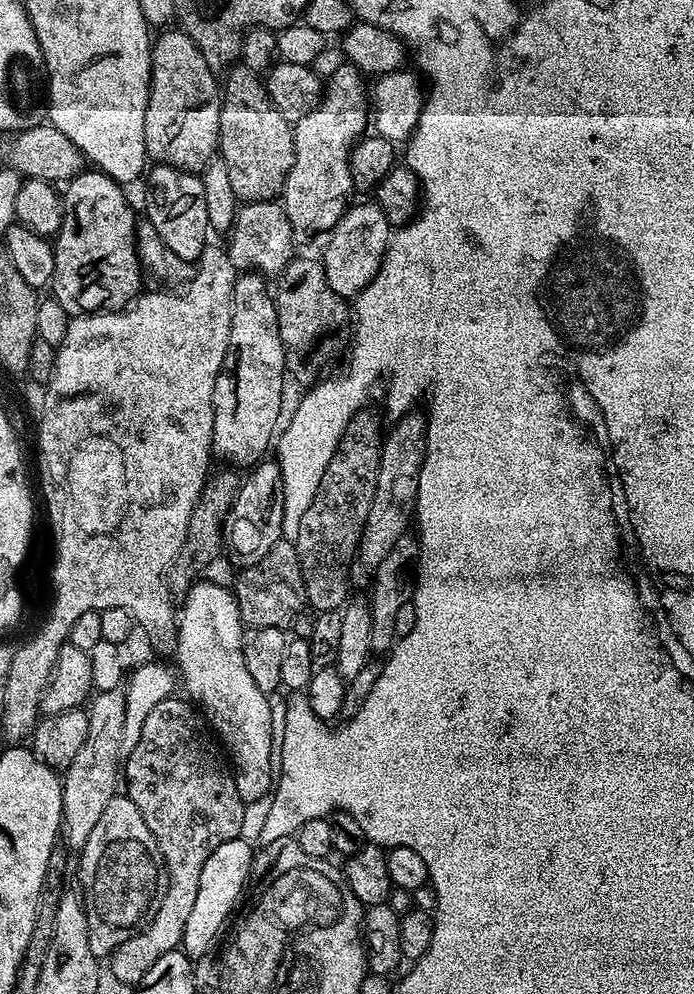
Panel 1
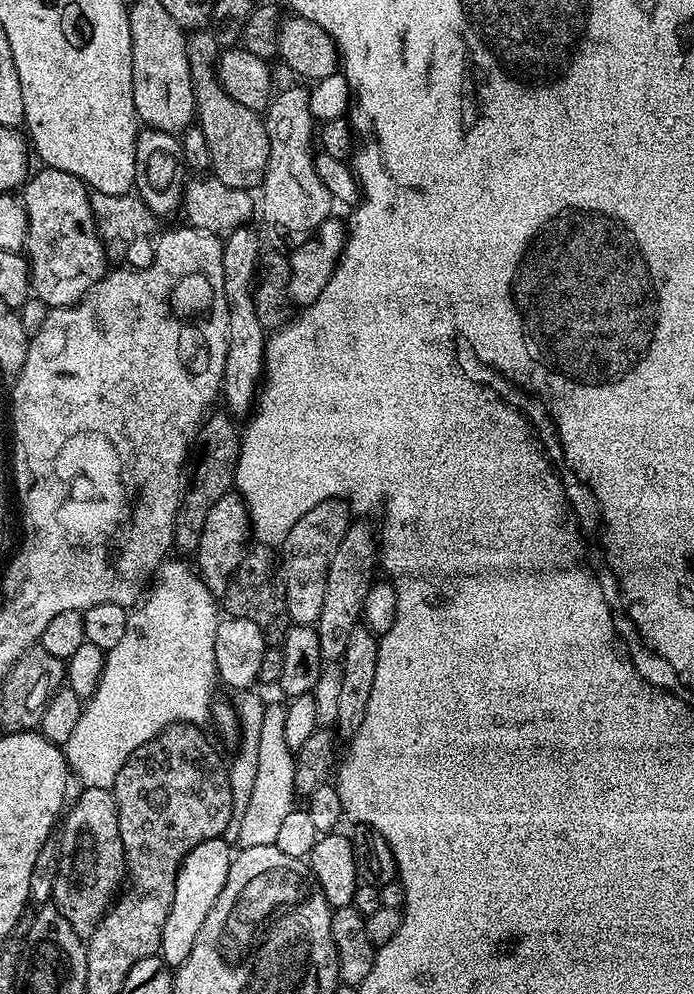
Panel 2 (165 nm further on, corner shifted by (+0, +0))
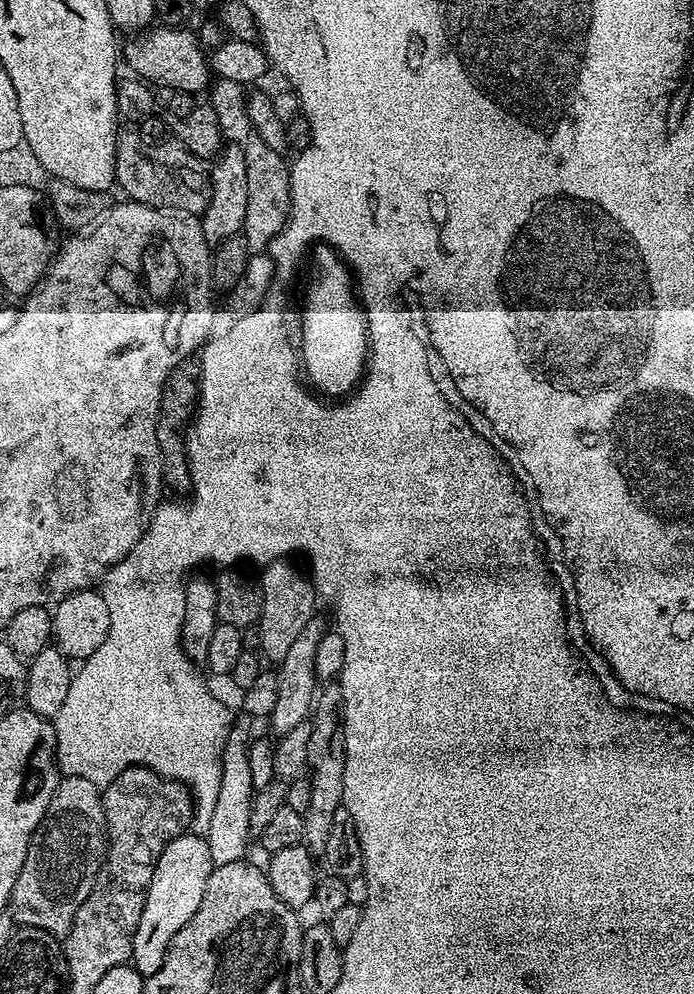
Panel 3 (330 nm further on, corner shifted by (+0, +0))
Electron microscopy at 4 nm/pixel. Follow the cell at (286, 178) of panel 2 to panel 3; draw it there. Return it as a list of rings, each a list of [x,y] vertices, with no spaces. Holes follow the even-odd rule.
[[[257,135],[251,137],[249,144],[243,145],[246,158],[246,218],[242,235],[253,253],[263,253],[273,238],[283,230],[288,222],[292,206],[292,191],[290,190],[290,168],[281,153],[266,146]]]

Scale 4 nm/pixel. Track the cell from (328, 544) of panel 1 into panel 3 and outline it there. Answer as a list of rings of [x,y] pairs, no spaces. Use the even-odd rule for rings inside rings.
[[[287,559],[273,560],[263,569],[258,579],[258,587],[263,600],[258,621],[260,628],[260,648],[265,661],[279,662],[286,658],[290,645],[298,639],[298,634],[314,619],[312,612],[318,605],[318,597],[311,579],[303,571],[299,572]],[[304,575],[304,576],[303,576]],[[264,651],[264,652],[263,652]],[[268,659],[268,660],[267,660]]]

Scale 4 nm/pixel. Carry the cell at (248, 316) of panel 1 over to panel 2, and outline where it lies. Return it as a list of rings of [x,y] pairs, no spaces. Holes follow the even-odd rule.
[[[248,226],[233,228],[222,240],[222,274],[228,303],[228,353],[222,381],[222,404],[224,400],[223,407],[232,414],[248,414],[253,411],[264,374],[266,329],[258,322],[258,314],[254,310],[252,290],[254,277],[258,272],[258,251],[256,252],[256,236],[250,229]]]

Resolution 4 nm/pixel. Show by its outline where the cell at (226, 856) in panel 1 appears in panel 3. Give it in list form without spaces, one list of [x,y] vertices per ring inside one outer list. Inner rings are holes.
[[[185,834],[174,838],[164,847],[154,868],[136,933],[132,936],[130,963],[140,976],[147,978],[162,970],[162,962],[174,934],[178,934],[178,930],[182,930],[186,922],[194,918],[202,902],[202,894],[206,894],[206,882],[210,882],[213,867],[210,846],[203,835]]]

